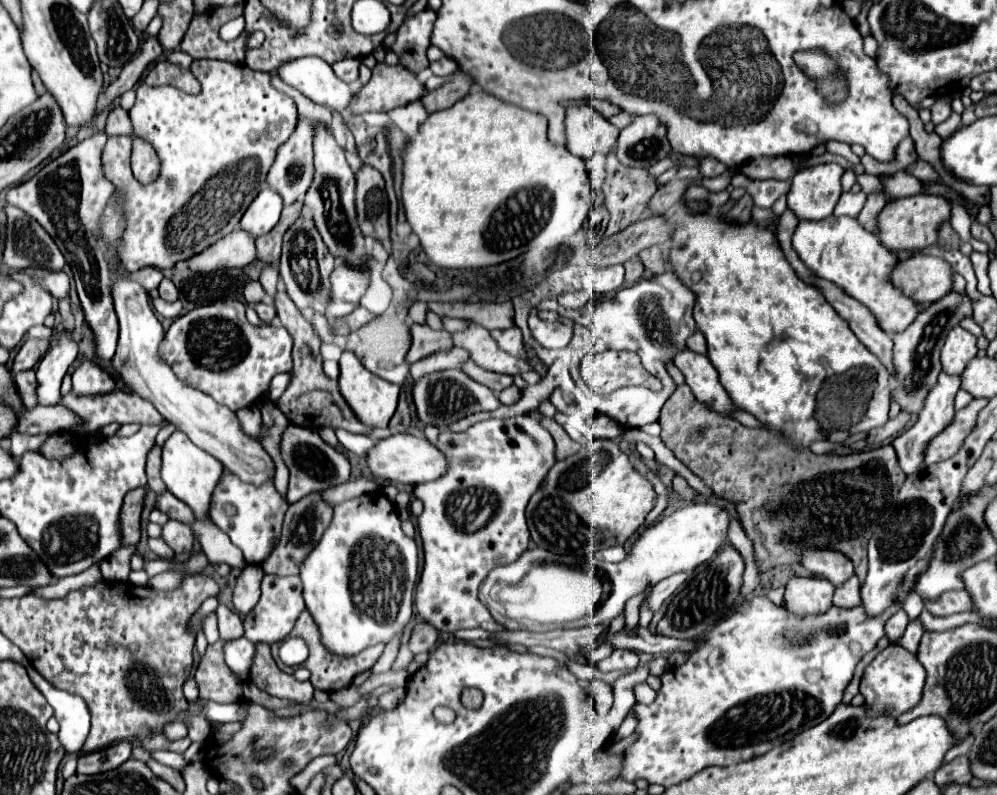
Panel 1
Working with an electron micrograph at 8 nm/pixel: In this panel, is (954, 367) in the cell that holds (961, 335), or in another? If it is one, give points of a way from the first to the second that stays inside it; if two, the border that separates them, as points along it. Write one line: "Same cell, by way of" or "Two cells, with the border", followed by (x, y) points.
Same cell, by way of (959, 343)

